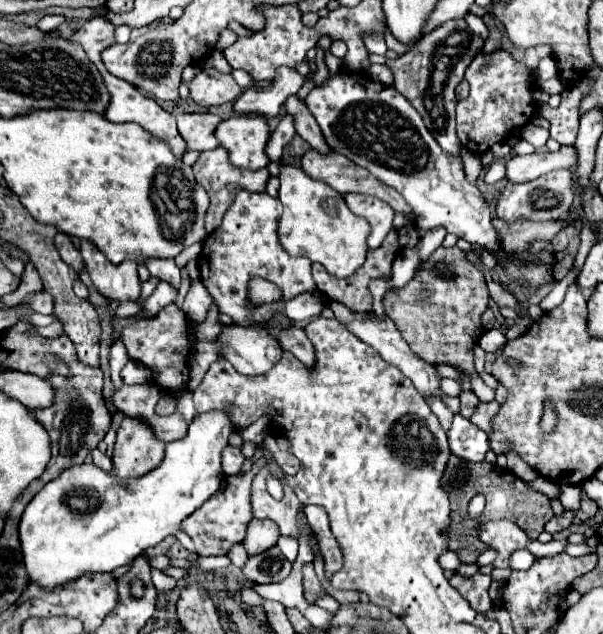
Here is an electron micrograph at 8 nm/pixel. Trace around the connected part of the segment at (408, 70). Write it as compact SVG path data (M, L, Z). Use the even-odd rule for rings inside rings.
M458 18L458 20L448 20L430 34L424 34L416 44L410 46L410 50L404 56L386 62L386 66L392 68L396 78L394 88L404 98L408 98L408 102L418 110L428 132L436 138L436 142L454 156L460 154L460 140L456 136L456 120L454 120L458 104L454 88L464 78L464 70L470 66L470 62L482 50L482 46L484 40L468 28L464 18Z

